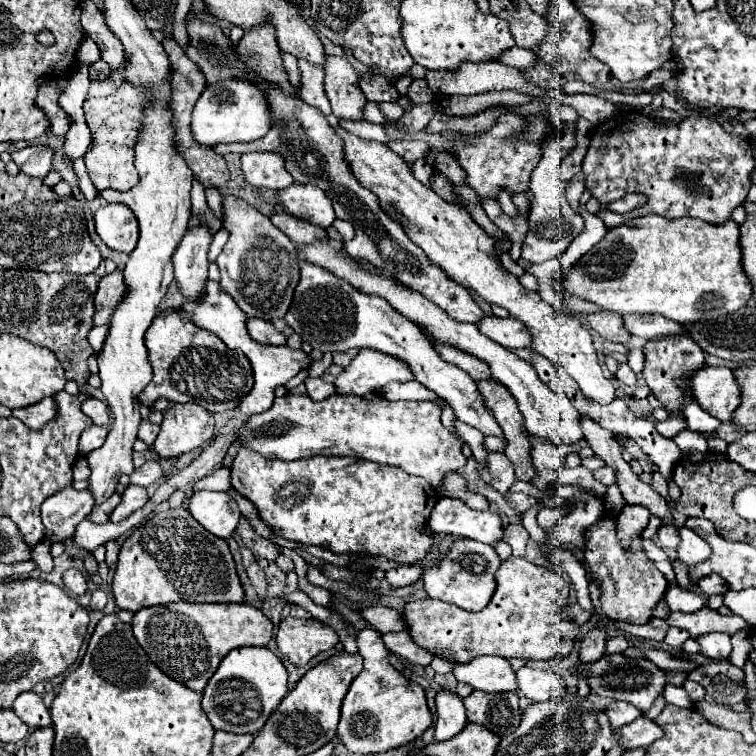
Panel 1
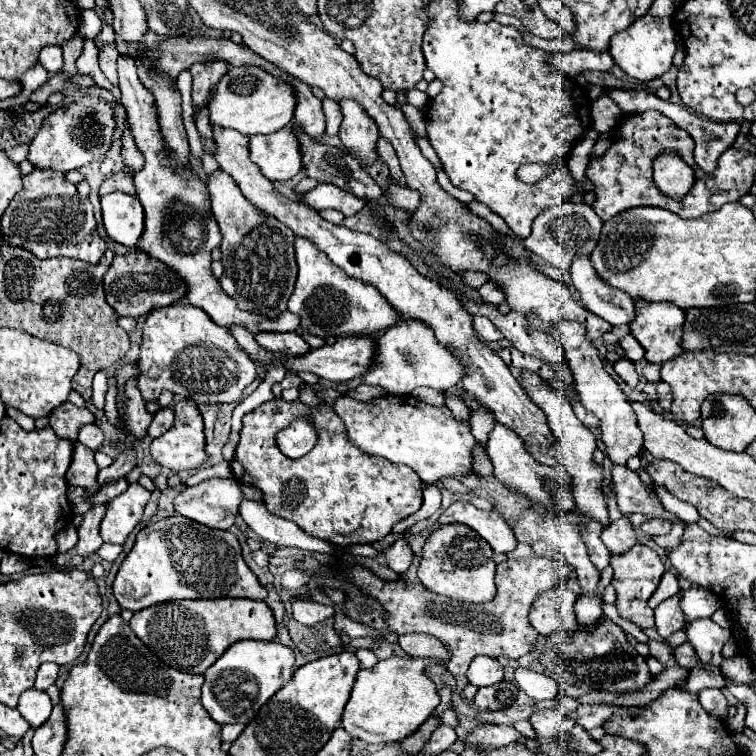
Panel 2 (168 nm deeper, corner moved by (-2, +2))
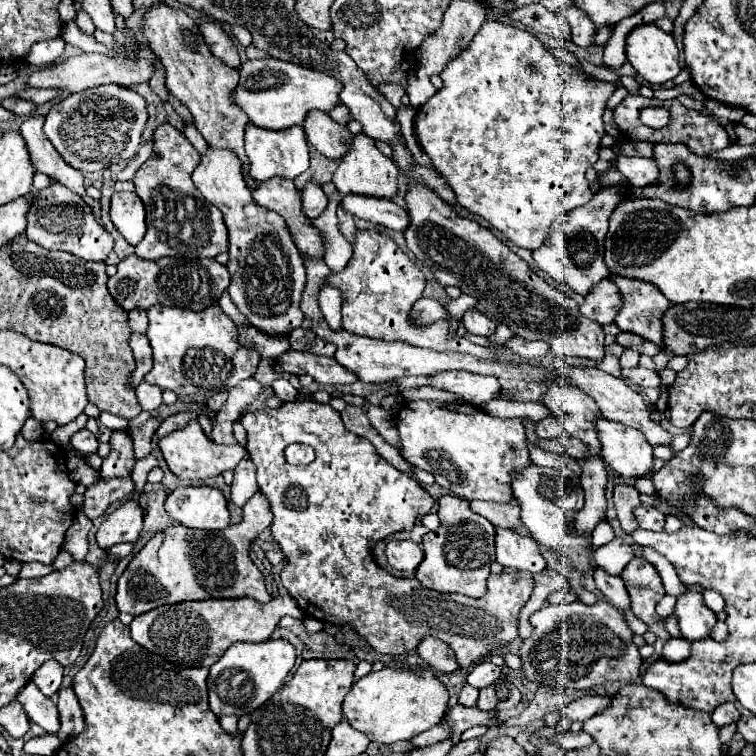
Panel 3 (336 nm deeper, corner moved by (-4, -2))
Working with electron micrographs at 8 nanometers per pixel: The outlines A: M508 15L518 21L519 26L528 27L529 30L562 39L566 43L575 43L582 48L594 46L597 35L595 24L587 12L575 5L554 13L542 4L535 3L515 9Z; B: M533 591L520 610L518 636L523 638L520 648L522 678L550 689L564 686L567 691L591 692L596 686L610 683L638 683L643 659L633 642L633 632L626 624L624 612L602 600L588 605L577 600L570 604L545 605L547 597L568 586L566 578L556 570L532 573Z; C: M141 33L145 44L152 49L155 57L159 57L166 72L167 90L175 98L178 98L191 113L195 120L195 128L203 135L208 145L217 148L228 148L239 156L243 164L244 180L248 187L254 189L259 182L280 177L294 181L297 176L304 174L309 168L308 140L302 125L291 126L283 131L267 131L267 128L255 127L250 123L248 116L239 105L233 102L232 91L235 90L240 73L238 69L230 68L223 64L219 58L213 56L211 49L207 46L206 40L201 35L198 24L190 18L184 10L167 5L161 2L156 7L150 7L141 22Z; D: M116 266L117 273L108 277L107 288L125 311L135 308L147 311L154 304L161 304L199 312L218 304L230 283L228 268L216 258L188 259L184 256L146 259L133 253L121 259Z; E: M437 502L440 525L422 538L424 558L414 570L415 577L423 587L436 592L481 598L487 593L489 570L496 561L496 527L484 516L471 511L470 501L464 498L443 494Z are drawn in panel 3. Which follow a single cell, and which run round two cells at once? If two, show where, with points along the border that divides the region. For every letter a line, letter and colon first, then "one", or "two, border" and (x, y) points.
A: two, border (557, 14), (560, 14), (570, 25), (571, 41)
B: two, border (544, 604), (530, 616), (529, 623), (532, 631), (523, 639)
C: two, border (249, 123), (243, 129), (243, 148), (249, 164), (249, 175), (257, 183)
D: one
E: one

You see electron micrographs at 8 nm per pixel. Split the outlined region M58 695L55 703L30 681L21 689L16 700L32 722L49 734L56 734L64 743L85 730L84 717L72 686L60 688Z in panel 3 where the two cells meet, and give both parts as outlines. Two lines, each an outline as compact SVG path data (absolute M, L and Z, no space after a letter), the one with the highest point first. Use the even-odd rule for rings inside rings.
M32 681L21 689L17 701L23 706L29 719L49 734L60 730L59 709L56 703L42 694Z
M72 686L60 688L58 695L56 706L59 709L60 730L56 735L64 743L85 730L84 717Z

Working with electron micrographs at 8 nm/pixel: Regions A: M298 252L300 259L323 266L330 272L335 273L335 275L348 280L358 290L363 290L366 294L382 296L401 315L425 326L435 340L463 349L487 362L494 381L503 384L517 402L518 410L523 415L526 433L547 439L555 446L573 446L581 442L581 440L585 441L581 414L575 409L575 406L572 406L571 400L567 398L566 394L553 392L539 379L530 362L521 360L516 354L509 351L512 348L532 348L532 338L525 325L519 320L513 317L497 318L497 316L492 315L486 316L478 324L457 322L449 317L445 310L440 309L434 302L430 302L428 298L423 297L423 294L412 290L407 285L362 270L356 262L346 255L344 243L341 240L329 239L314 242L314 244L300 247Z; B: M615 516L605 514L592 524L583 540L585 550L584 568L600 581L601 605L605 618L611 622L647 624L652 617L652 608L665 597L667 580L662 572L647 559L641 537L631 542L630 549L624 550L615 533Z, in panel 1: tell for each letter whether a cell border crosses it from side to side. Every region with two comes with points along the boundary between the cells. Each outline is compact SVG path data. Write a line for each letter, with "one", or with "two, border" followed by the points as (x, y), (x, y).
A: two, border (477, 324), (476, 327), (480, 332), (508, 349)
B: one

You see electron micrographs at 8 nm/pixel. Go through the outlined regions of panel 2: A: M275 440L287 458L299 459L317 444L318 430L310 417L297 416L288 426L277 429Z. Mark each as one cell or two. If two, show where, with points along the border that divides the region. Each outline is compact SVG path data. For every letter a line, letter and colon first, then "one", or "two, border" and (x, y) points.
A: one

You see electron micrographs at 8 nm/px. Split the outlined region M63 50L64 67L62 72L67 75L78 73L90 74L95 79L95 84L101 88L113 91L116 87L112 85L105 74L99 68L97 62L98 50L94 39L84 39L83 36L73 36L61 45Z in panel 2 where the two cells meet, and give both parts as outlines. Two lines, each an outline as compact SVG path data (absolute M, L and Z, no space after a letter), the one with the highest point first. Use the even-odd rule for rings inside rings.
M77 35L73 36L71 39L67 39L64 44L61 45L63 50L63 58L64 58L64 67L62 72L65 72L67 75L75 75L78 74L75 66L75 60L82 53L82 47L84 45L84 38Z
M84 39L82 53L77 57L77 60L75 60L76 70L78 73L90 74L90 76L93 76L97 86L113 91L116 87L109 82L101 68L99 68L97 55L98 50L96 49L94 39Z

